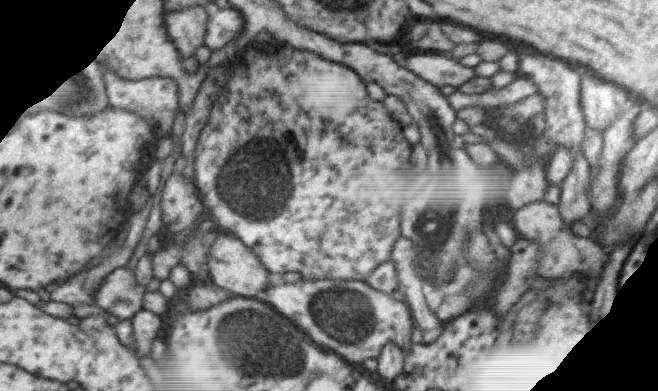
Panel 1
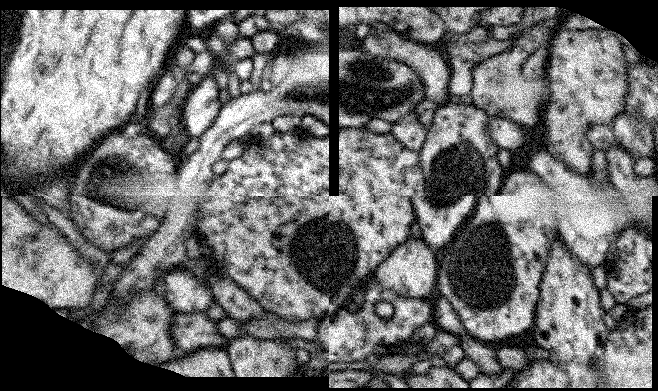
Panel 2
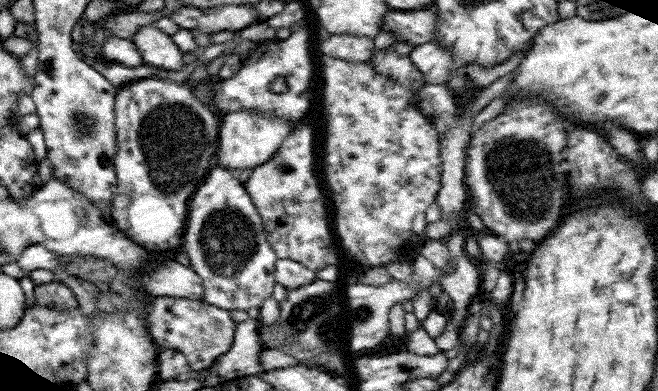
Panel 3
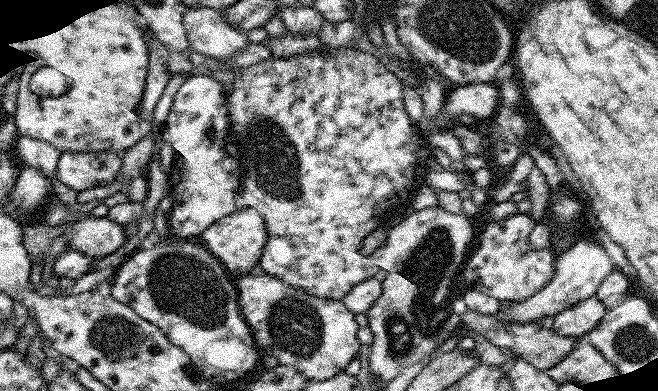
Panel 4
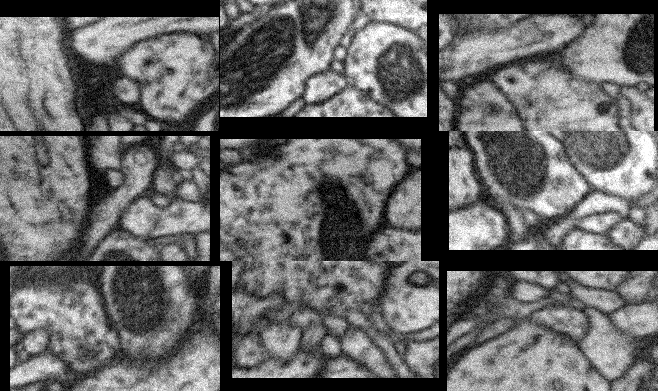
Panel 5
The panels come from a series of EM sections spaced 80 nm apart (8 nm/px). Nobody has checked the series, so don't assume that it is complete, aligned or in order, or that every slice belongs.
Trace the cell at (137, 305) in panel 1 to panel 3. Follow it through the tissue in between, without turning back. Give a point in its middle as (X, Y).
(212, 20)

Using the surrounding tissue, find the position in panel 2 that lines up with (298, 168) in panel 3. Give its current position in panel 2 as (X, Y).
(372, 224)

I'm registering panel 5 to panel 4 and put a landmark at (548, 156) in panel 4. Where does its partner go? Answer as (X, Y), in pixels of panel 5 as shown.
(95, 147)

